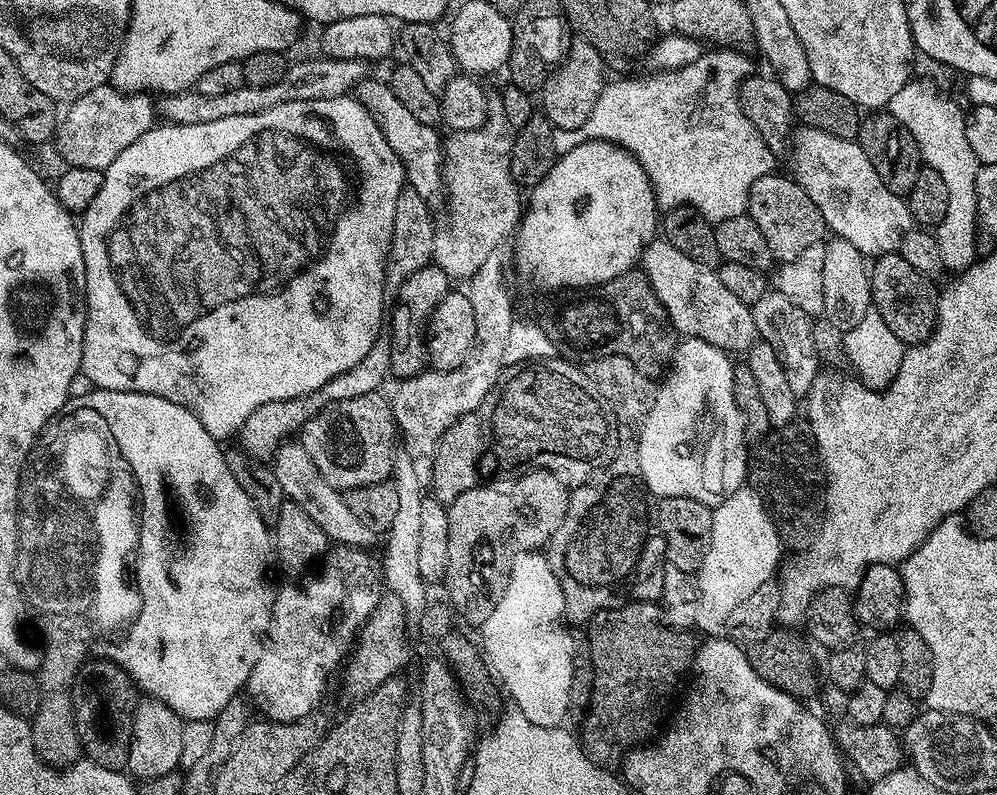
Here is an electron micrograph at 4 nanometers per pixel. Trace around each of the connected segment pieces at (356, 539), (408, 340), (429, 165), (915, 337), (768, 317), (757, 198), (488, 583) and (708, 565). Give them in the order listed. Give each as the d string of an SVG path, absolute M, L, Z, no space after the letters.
M293 442L293 444L281 443L277 447L270 460L270 467L277 475L279 485L282 486L285 497L289 501L297 503L328 535L329 541L340 543L340 546L349 548L371 549L372 540L377 539L377 532L370 530L366 522L362 522L350 511L350 506L346 506L344 492L339 488L330 486L322 474L314 466L314 458L306 454L303 444Z
M434 262L414 270L400 288L395 289L396 305L391 305L387 327L392 327L388 336L390 346L390 373L402 381L425 371L428 351L424 345L428 320L434 314L438 302L450 291L450 278Z
M369 78L356 85L354 95L366 110L370 110L372 117L380 123L380 128L384 131L384 136L390 142L394 154L404 164L404 174L407 183L419 194L430 206L443 201L446 196L444 187L444 174L442 165L444 164L444 145L442 136L436 133L437 129L426 122L418 122L398 98L394 98L394 90L383 79L375 80Z
M899 251L887 252L875 257L870 264L872 303L871 307L882 314L886 326L898 334L905 346L922 344L932 337L936 328L936 302L938 288L929 277L923 276Z
M770 290L758 298L752 305L756 335L774 346L774 354L778 354L778 362L782 362L782 370L786 370L790 390L794 390L797 398L807 397L814 386L814 378L820 375L820 352L816 349L816 332L812 329L813 317L806 314L799 306L794 306L786 298L786 294Z
M779 174L763 176L754 182L748 199L747 215L752 217L758 230L762 230L766 237L766 246L770 246L773 261L780 264L794 262L798 254L804 253L809 246L821 243L826 236L824 219L818 206L810 202L810 194L806 194L806 190L802 190L795 179L788 177L787 180Z
M541 468L525 470L511 478L500 478L497 484L477 483L476 487L458 494L452 504L447 505L450 522L449 549L446 550L446 570L442 581L448 587L448 596L456 612L468 624L483 626L486 618L494 614L494 606L502 602L510 578L512 563L524 552L543 549L553 534L562 526L568 509L570 488L561 477Z
M745 486L734 490L734 494L715 505L710 550L706 550L706 558L695 573L700 591L696 628L708 632L704 634L723 633L734 606L750 598L758 586L769 583L777 575L782 564L779 551L775 524L755 488Z

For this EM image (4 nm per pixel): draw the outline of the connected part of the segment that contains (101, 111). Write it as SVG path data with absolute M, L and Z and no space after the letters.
M111 83L90 90L90 94L82 94L82 98L71 101L67 105L68 113L63 113L54 133L54 144L60 147L60 156L68 166L86 166L87 168L106 169L130 142L138 142L142 134L149 132L158 120L158 104L151 95L143 92L120 92Z

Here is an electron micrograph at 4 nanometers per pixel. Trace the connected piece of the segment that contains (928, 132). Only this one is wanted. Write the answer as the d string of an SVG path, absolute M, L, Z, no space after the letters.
M911 80L908 84L898 90L894 97L890 98L886 109L892 117L898 118L914 138L919 148L921 161L929 168L938 170L943 182L946 184L946 191L949 195L949 202L946 209L946 217L942 218L934 230L938 242L938 254L942 260L945 271L952 274L959 274L974 264L978 258L976 252L976 236L980 234L979 220L977 218L977 170L980 165L970 147L966 137L965 109L960 108L954 101L940 96L933 88L918 80Z

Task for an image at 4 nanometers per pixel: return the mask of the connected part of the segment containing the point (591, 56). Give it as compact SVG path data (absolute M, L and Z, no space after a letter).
M576 38L567 45L566 55L560 61L560 67L553 72L542 91L540 100L544 103L542 115L557 130L578 130L586 118L590 118L590 110L594 110L594 102L598 102L598 94L602 94L606 83L606 65L603 58L590 46L590 42Z

